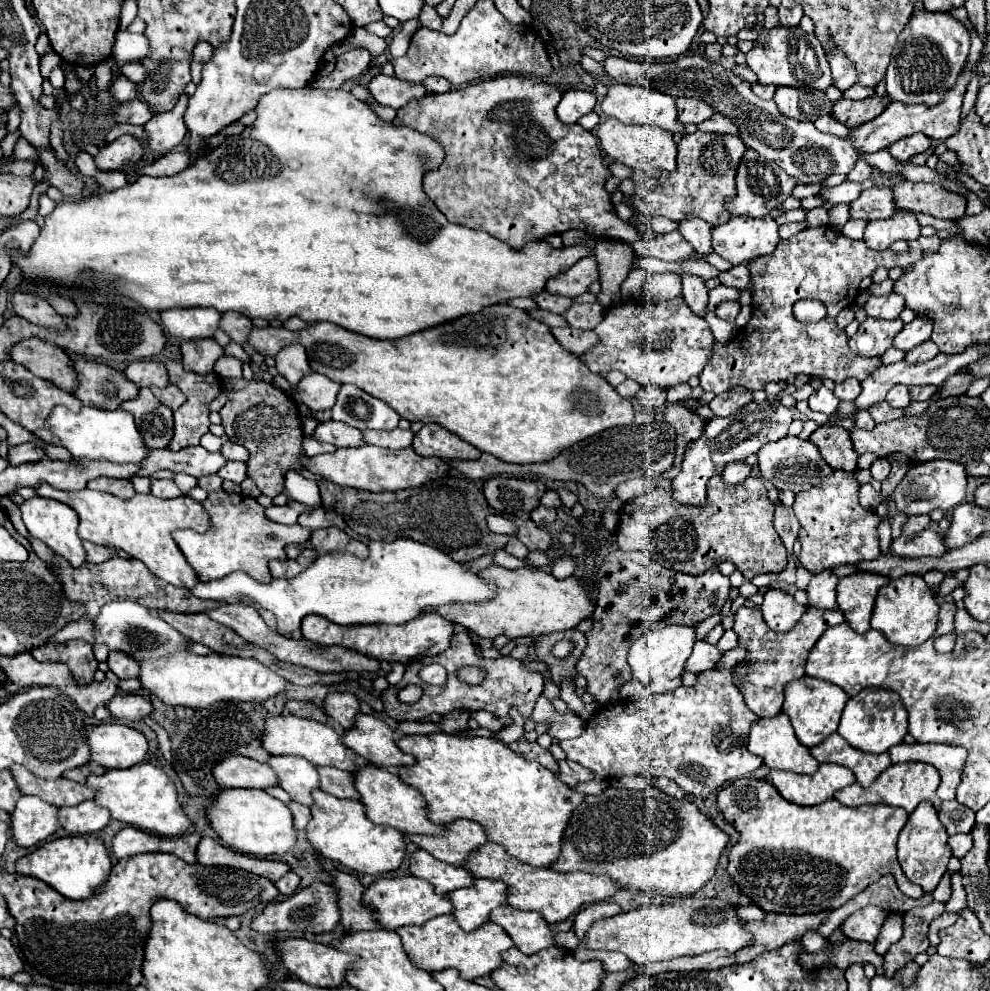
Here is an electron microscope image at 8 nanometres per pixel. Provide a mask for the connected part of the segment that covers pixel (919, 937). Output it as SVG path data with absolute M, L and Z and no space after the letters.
M933 902L923 908L913 908L903 916L903 938L887 950L883 964L885 974L893 974L893 970L899 970L905 966L905 962L911 962L919 952L925 952L929 948L929 924L943 912L945 904Z

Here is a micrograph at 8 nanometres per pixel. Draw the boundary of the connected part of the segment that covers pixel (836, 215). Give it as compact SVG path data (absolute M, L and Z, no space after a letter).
M835 204L833 208L829 208L829 224L839 228L849 220L849 212L847 212L847 204Z

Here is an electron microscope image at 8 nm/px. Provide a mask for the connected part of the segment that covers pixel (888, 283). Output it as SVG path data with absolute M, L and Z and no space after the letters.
M887 278L887 280L881 282L881 284L871 284L871 286L869 286L869 292L875 294L875 296L887 296L887 294L893 292L893 280Z

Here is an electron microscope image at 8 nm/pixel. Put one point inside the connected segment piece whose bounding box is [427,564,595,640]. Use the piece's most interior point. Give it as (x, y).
(529, 602)

